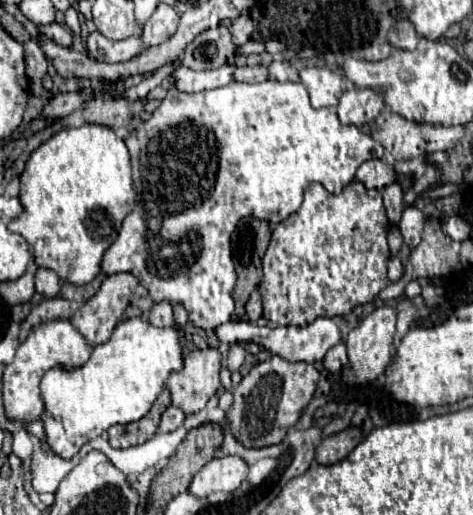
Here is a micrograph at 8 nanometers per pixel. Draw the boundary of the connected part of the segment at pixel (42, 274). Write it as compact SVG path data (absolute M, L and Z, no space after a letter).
M38 267L34 275L34 283L36 283L36 291L44 293L46 297L54 297L60 291L60 277L52 269Z

